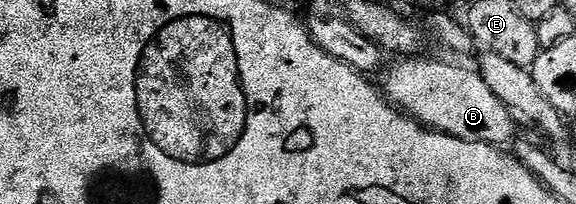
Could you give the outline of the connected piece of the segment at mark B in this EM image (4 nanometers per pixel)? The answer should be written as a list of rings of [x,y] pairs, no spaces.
[[[404,56],[392,67],[387,67],[388,75],[384,78],[382,90],[396,109],[404,111],[409,118],[421,122],[428,129],[449,134],[458,140],[503,147],[508,144],[504,142],[511,143],[517,137],[517,119],[512,117],[506,104],[490,92],[480,73],[455,66],[452,62],[435,62],[432,58],[420,57]]]

